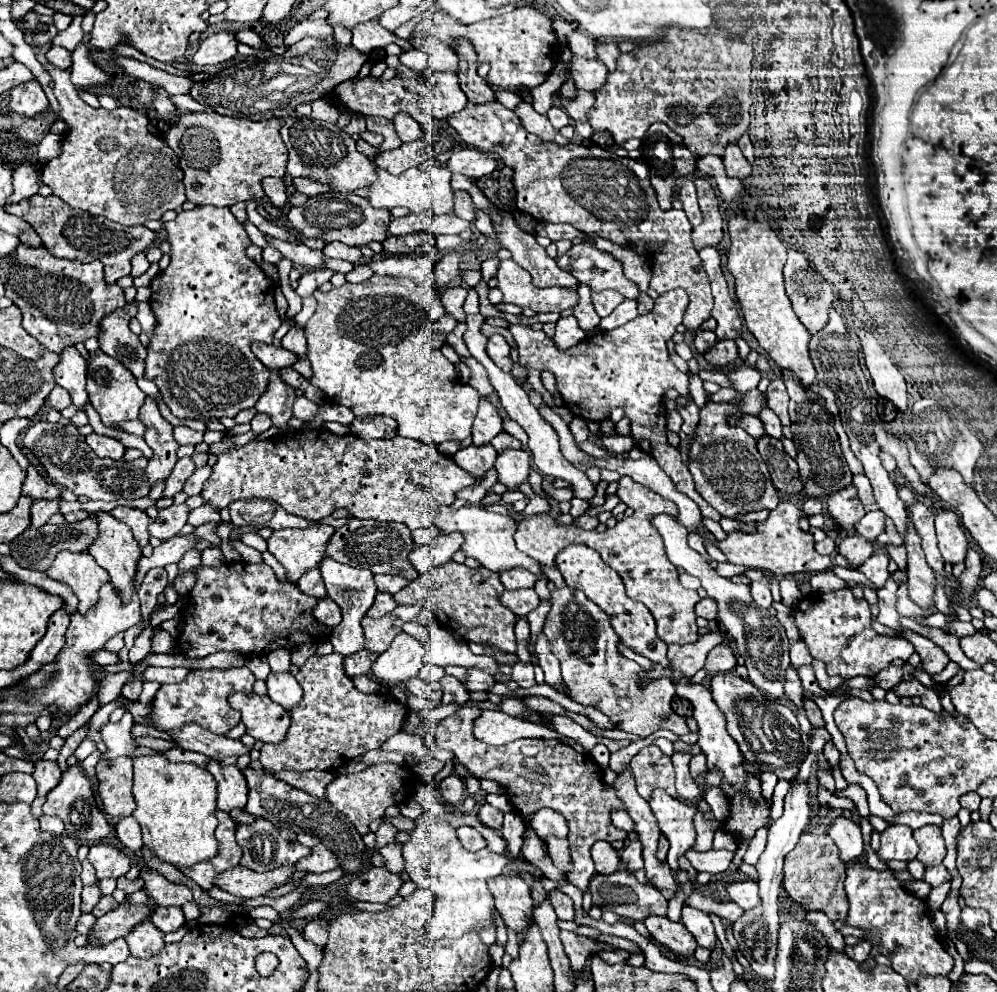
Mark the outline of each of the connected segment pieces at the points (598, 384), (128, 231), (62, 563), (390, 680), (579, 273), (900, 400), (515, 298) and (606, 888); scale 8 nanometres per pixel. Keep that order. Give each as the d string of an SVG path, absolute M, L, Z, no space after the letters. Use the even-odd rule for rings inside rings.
M683 288L669 290L655 300L649 314L637 316L611 332L595 332L593 338L589 336L567 350L559 350L553 338L549 338L543 330L533 330L519 324L509 326L509 330L519 348L519 364L553 372L561 398L571 414L587 422L603 422L613 408L623 408L625 416L631 420L631 438L635 446L659 462L675 486L699 504L705 518L719 522L721 514L695 490L691 472L683 466L681 452L667 442L667 410L663 406L663 394L667 388L675 388L681 396L689 392L689 376L673 366L667 352L667 340L673 338L677 326L681 324L685 308L687 292L683 292Z
M35 194L19 204L5 206L5 210L29 222L41 236L43 246L53 256L79 260L79 262L99 260L105 266L107 284L115 284L121 276L127 276L131 270L131 258L139 252L145 252L157 240L157 232L145 226L123 226L103 216L91 216L85 210L73 210L59 196L53 196L53 194L51 196Z
M59 552L51 568L47 570L47 576L53 580L59 580L63 584L69 584L79 598L79 614L85 614L91 606L97 604L99 600L99 586L107 584L111 578L89 552L83 554L73 554L73 552Z
M401 632L391 646L375 660L371 672L383 684L403 684L409 678L415 678L423 666L425 648L419 640Z
M591 244L571 246L569 252L557 258L557 264L565 272L573 274L581 284L587 284L593 292L617 290L625 298L639 296L637 284L625 278L621 262Z
M857 330L857 336L861 340L861 350L865 356L865 366L869 368L873 386L881 398L891 400L897 410L903 414L907 410L907 382L901 376L899 368L891 362L891 358L885 354L885 350L879 346L879 342L873 338L867 330Z
M503 260L497 270L497 288L503 294L503 302L517 304L521 308L529 306L535 312L561 312L577 304L577 292L567 288L537 288L531 282L527 270L523 270L515 260Z
M613 872L613 874L595 874L589 882L589 894L595 906L599 906L601 910L611 910L623 918L631 918L631 920L645 920L649 916L665 916L667 914L667 900L663 898L663 894L649 886L639 882L633 874L629 872Z

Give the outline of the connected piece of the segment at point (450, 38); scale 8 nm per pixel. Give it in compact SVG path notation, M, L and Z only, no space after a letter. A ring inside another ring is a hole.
M519 6L507 14L493 16L489 20L481 20L475 24L461 24L445 10L439 10L435 14L425 16L417 26L415 32L419 36L435 36L449 48L455 48L459 44L459 38L469 40L477 52L477 64L489 64L491 70L487 74L487 82L493 88L511 90L519 84L525 84L529 88L535 88L547 80L555 66L555 48L557 48L557 60L559 60L559 46L557 36L551 26L551 18L547 18L543 12L539 12L533 6Z

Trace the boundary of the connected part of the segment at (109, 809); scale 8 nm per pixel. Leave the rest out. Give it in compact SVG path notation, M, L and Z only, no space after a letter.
M121 756L115 760L99 760L97 764L99 794L105 814L111 818L127 818L135 810L133 800L133 758Z

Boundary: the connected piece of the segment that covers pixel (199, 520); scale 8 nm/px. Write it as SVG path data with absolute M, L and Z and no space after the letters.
M203 504L203 506L199 506L199 508L195 508L195 510L191 510L189 512L189 524L191 526L201 526L201 524L205 524L205 522L219 522L221 518L219 518L219 510L217 508L213 508L213 506L209 506L209 504Z

